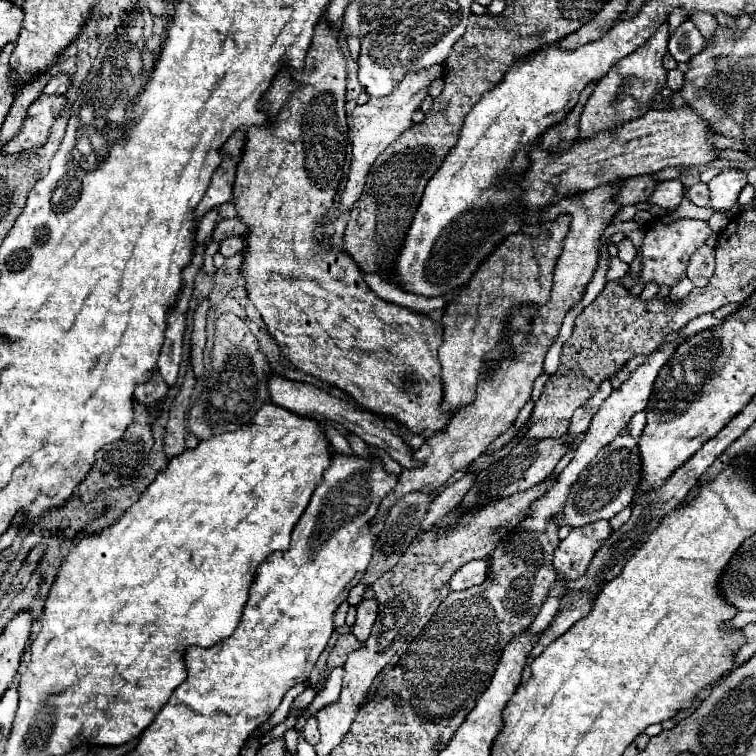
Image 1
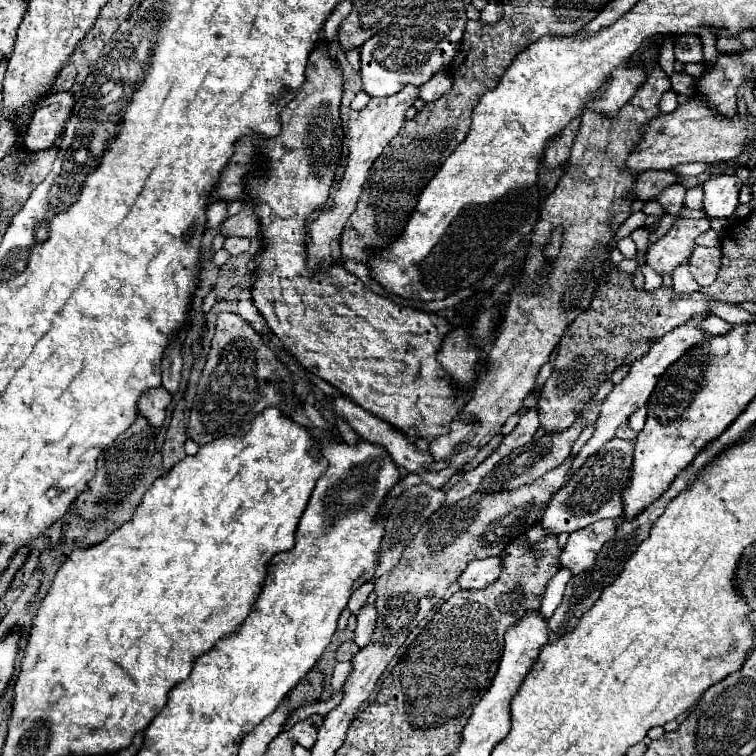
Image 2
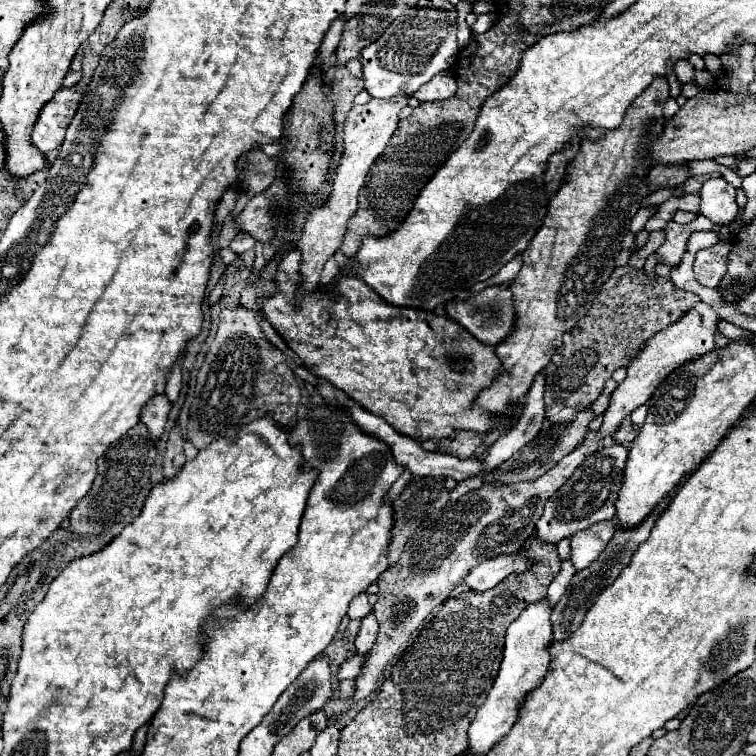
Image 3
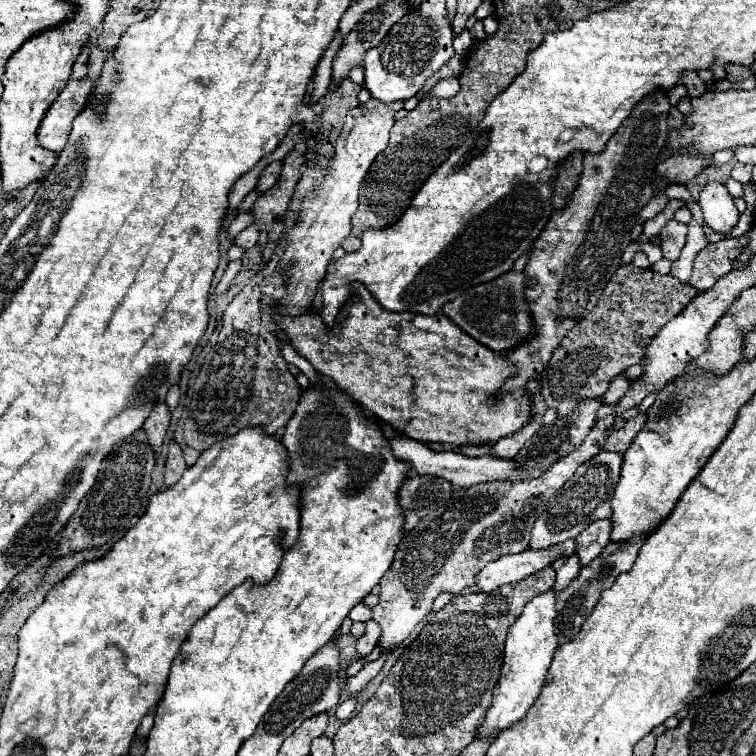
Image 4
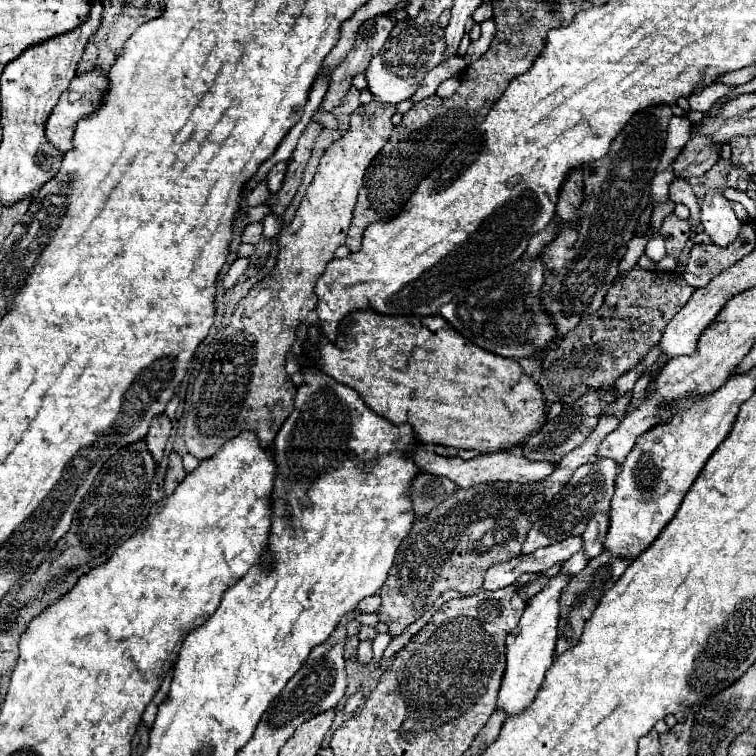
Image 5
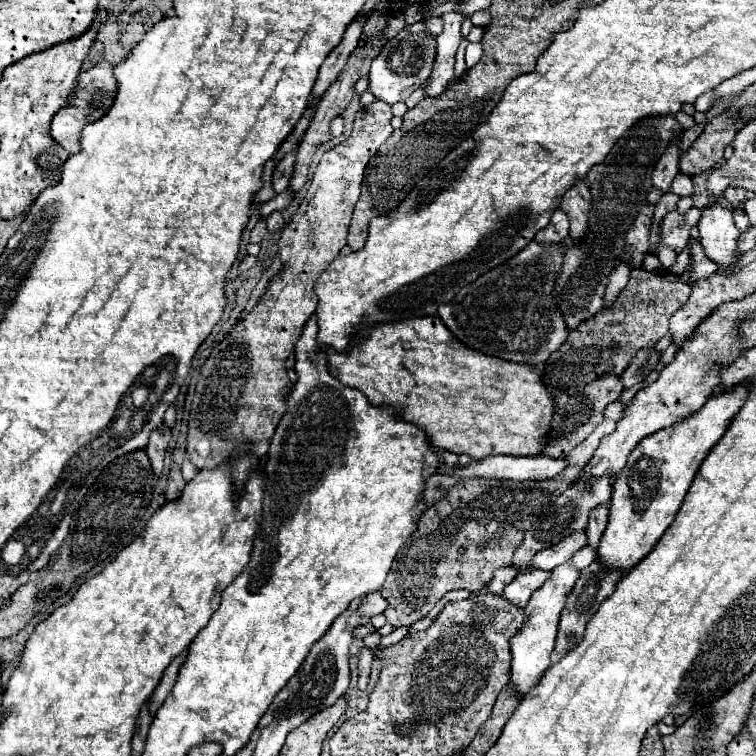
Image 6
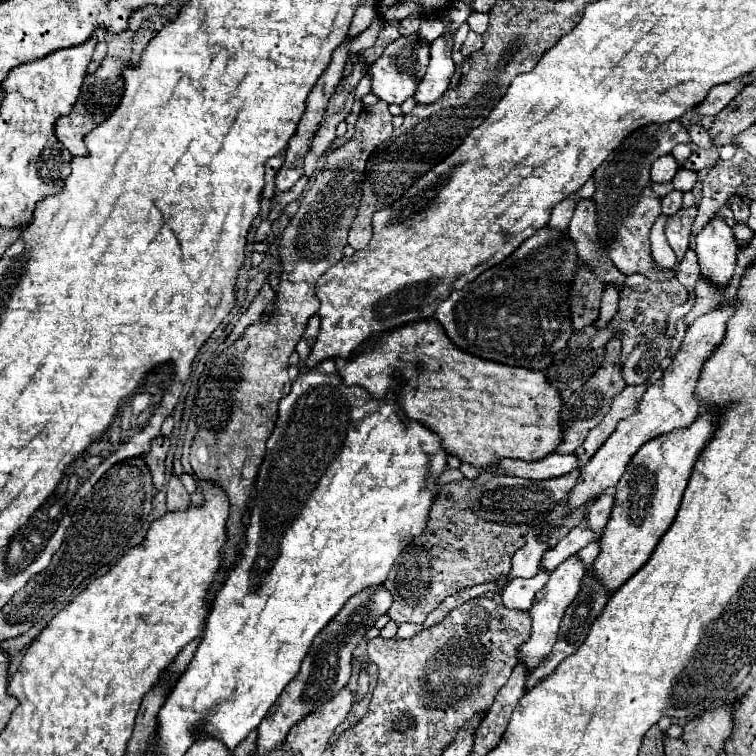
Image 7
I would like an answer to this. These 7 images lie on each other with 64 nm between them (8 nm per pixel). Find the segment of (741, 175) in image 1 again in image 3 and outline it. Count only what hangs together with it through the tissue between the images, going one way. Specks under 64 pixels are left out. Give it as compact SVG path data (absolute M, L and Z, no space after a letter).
M710 178L700 190L700 214L714 224L730 224L738 214L736 188L724 178Z

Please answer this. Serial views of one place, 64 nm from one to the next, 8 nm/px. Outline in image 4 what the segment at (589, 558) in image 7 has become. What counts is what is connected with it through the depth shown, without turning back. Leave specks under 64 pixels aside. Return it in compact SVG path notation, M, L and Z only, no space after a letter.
M570 556L570 558L566 560L566 564L556 572L556 582L554 582L552 590L554 590L554 592L564 590L564 588L570 584L570 580L574 580L574 576L578 576L578 570L580 570L578 558L576 558L576 556Z

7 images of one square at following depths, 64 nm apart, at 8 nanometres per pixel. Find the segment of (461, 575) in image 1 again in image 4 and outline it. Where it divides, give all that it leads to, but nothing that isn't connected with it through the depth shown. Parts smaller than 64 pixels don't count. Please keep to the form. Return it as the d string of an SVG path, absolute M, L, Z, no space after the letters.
M566 540L554 548L548 550L524 550L520 554L510 554L510 556L502 556L494 562L488 562L476 576L474 576L474 584L476 588L480 588L482 592L490 592L502 584L508 582L518 582L534 572L538 572L540 568L552 564L560 554L568 554L572 556L576 550L576 542L574 540Z

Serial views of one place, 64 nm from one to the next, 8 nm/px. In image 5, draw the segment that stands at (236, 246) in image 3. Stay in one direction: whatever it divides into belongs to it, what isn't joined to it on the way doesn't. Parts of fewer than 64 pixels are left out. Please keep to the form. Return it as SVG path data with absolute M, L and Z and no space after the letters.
M260 222L246 226L242 232L242 242L246 242L246 244L256 246L260 242L260 238L262 238L262 224Z

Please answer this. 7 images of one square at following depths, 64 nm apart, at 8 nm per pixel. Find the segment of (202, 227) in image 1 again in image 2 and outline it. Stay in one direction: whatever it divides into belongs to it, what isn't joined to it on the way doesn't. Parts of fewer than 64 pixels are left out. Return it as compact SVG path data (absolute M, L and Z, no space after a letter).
M212 202L206 210L206 230L216 230L226 220L226 206L228 202Z

